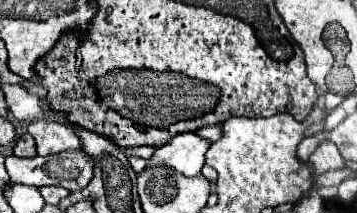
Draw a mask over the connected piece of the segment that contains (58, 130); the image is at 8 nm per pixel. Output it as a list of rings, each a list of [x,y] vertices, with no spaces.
[[[34,120],[28,126],[28,134],[36,140],[38,156],[58,154],[62,150],[78,150],[78,136],[64,124],[50,120]]]

